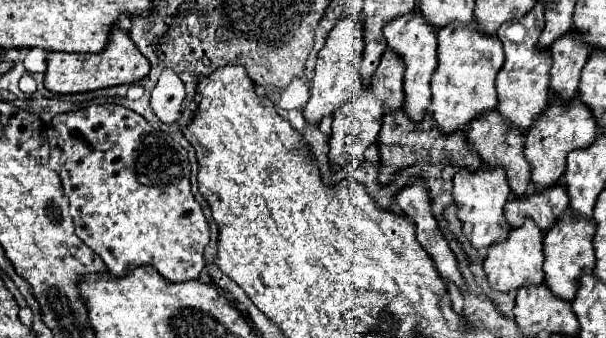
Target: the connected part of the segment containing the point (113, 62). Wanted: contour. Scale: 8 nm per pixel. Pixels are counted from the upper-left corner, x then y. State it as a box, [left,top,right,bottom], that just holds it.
[44,27,150,93]

